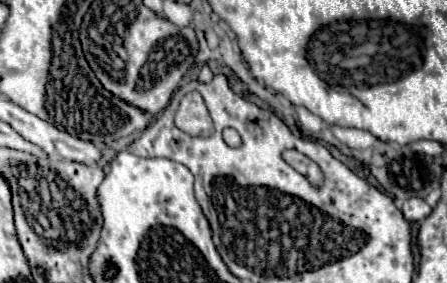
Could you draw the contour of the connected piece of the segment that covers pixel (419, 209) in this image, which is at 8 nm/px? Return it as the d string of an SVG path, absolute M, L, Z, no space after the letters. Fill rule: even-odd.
M413 197L413 199L405 201L401 211L403 211L405 219L409 219L409 221L423 221L431 213L431 207L425 203L425 199Z

